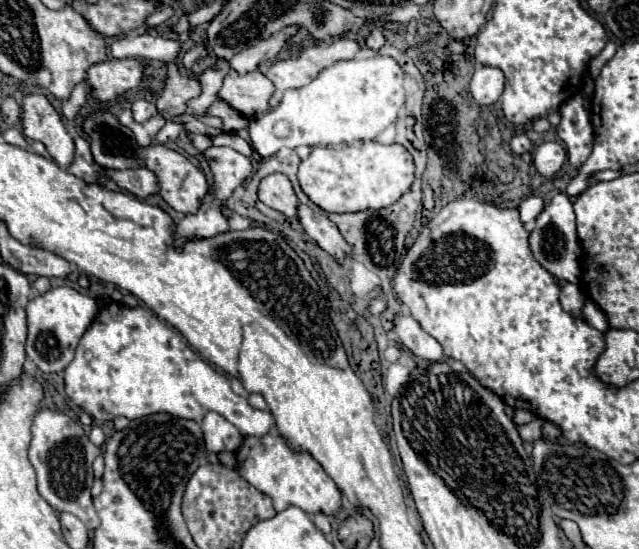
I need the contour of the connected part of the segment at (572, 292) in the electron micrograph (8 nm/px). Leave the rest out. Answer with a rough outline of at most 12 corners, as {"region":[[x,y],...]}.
{"region":[[576,284],[560,290],[560,304],[568,314],[580,318],[584,292]]}

